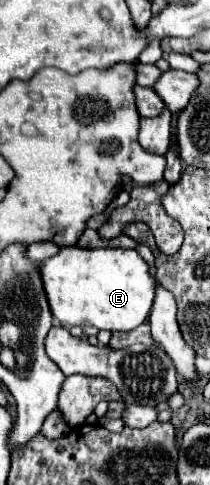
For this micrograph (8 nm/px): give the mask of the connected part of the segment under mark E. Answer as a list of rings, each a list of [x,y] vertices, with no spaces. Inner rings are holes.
[[[62,246],[58,254],[46,258],[38,266],[44,292],[52,310],[52,316],[62,326],[96,326],[100,330],[120,330],[130,332],[140,326],[150,314],[150,306],[154,300],[154,282],[148,274],[148,264],[140,258],[136,250],[124,248],[80,248],[80,246]]]

